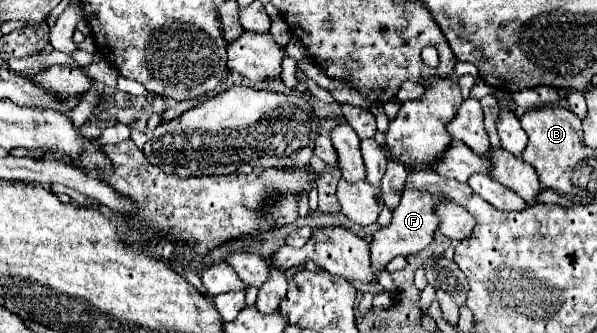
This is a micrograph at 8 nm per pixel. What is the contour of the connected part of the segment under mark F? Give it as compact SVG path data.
M407 189L401 195L401 203L393 209L393 219L387 227L381 227L375 231L373 241L371 241L371 269L373 269L373 283L377 283L379 273L385 271L385 265L397 257L397 255L413 255L423 251L431 241L433 241L433 233L439 225L439 219L435 215L435 205L437 201L441 201L441 197L433 197L429 193L423 191L415 191L415 189Z

